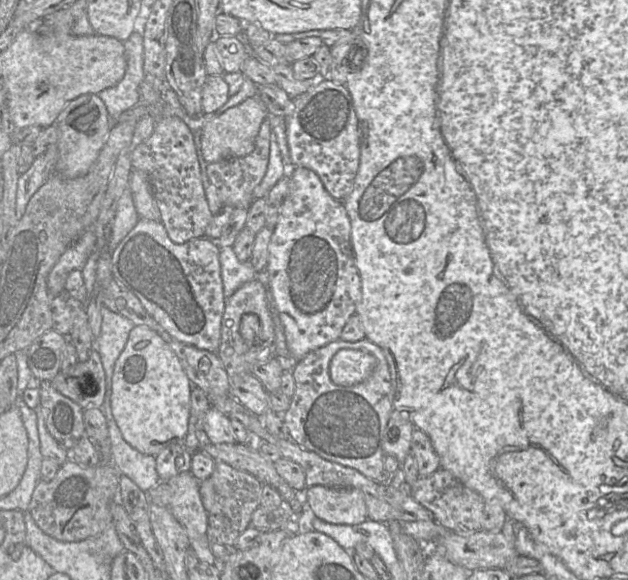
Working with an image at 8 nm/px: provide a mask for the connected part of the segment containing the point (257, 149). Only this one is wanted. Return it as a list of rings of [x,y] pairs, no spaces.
[[[266,117],[262,122],[255,139],[253,151],[244,157],[234,157],[215,163],[207,163],[206,171],[210,182],[217,190],[218,196],[225,206],[249,209],[253,201],[255,189],[263,180],[269,163],[271,127]]]

